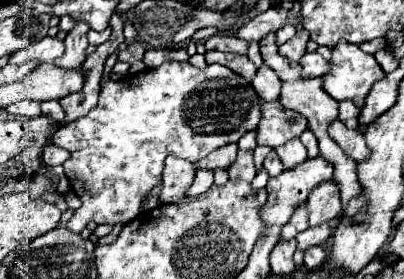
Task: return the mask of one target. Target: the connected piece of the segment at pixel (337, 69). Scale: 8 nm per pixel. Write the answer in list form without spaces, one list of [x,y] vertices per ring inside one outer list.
[[[340,41],[332,49],[330,71],[322,75],[322,89],[326,89],[332,99],[350,99],[362,109],[374,81],[382,77],[382,67],[376,63],[374,55],[364,53],[358,45]]]

